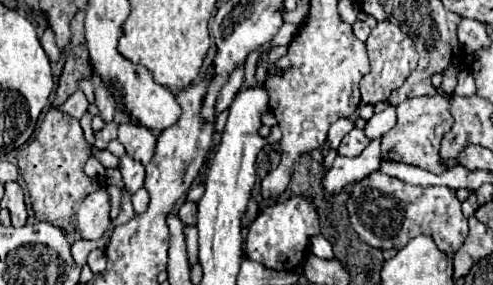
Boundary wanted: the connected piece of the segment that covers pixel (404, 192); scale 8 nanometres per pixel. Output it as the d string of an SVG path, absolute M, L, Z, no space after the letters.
M375 171L353 185L347 211L355 233L377 249L401 249L413 237L429 235L443 253L453 255L467 237L467 219L461 213L461 201L453 189L415 187L381 171Z

